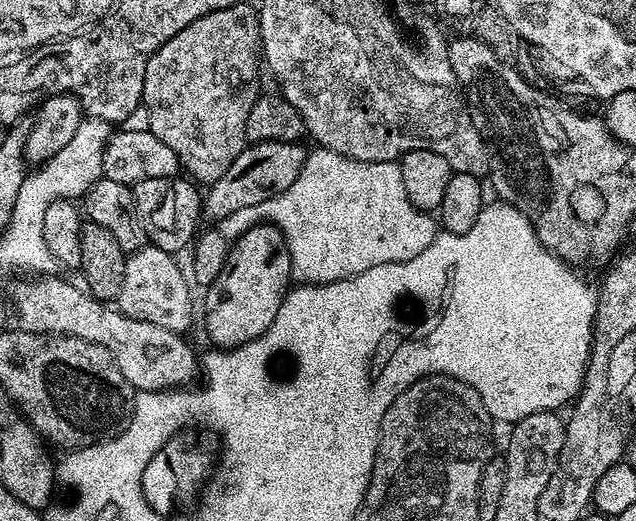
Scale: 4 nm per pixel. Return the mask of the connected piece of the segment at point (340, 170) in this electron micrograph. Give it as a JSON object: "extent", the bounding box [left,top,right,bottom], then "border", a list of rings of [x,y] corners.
{"extent":[289,147,437,284],"border":[[[318,147],[308,152],[305,167],[301,167],[301,175],[293,179],[293,187],[289,194],[291,200],[291,221],[295,225],[319,225],[319,277],[318,284],[333,283],[346,277],[352,277],[358,273],[369,271],[369,267],[381,267],[381,263],[401,263],[413,259],[413,255],[421,255],[429,243],[433,243],[437,232],[437,221],[431,213],[421,211],[409,203],[409,195],[405,195],[405,182],[401,180],[401,171],[398,164],[393,161],[382,161],[381,163],[365,163],[357,159],[349,159],[345,155],[337,155],[337,151],[329,151]]]}

